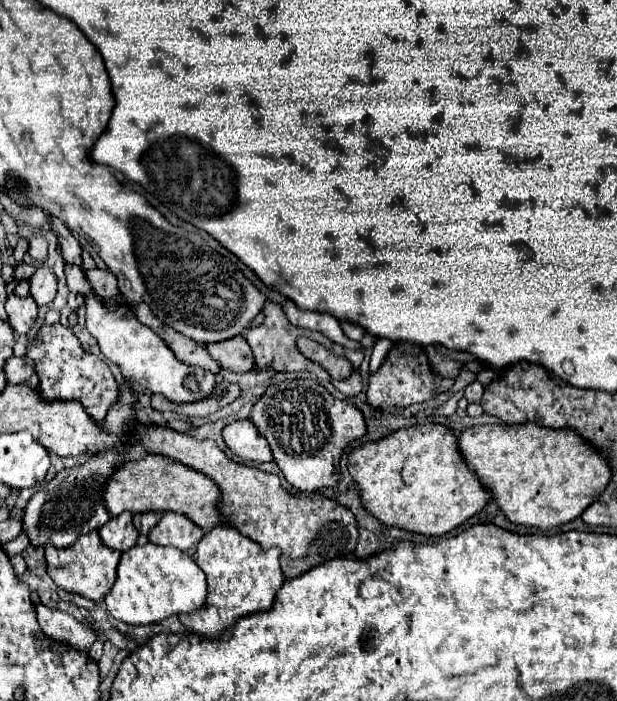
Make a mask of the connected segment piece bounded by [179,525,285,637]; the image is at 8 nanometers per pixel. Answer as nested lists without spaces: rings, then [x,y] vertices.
[[[215,525],[203,535],[197,545],[197,565],[207,575],[209,585],[207,601],[199,611],[179,615],[179,621],[193,633],[215,637],[221,631],[229,629],[235,619],[271,609],[275,593],[285,583],[285,577],[279,567],[279,555],[281,551],[277,547],[263,549],[253,539],[243,537],[237,529]]]

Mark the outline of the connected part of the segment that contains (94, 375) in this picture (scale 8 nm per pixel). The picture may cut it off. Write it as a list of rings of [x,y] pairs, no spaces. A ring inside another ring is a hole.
[[[61,323],[41,325],[37,335],[27,345],[27,355],[35,361],[35,373],[39,377],[37,391],[47,401],[79,401],[87,415],[103,423],[107,409],[117,399],[117,381],[113,379],[109,367],[97,355],[83,351],[79,339],[73,331]]]

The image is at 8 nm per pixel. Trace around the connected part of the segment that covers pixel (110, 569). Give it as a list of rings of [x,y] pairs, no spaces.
[[[91,531],[91,533],[87,533],[87,535],[81,535],[75,545],[65,547],[65,549],[51,547],[49,543],[47,543],[47,547],[45,547],[47,571],[49,571],[49,575],[53,577],[53,581],[55,581],[59,587],[63,587],[65,591],[83,595],[83,597],[93,599],[93,601],[97,601],[97,603],[103,601],[105,593],[107,593],[107,591],[113,587],[113,583],[115,583],[115,571],[117,571],[119,557],[121,557],[119,551],[109,549],[109,547],[103,545],[103,541],[99,539],[99,533],[97,533],[97,531]]]

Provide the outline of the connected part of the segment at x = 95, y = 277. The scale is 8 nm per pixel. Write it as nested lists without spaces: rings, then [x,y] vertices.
[[[93,269],[93,271],[89,271],[89,283],[91,283],[93,291],[105,301],[119,295],[117,279],[109,269]]]

